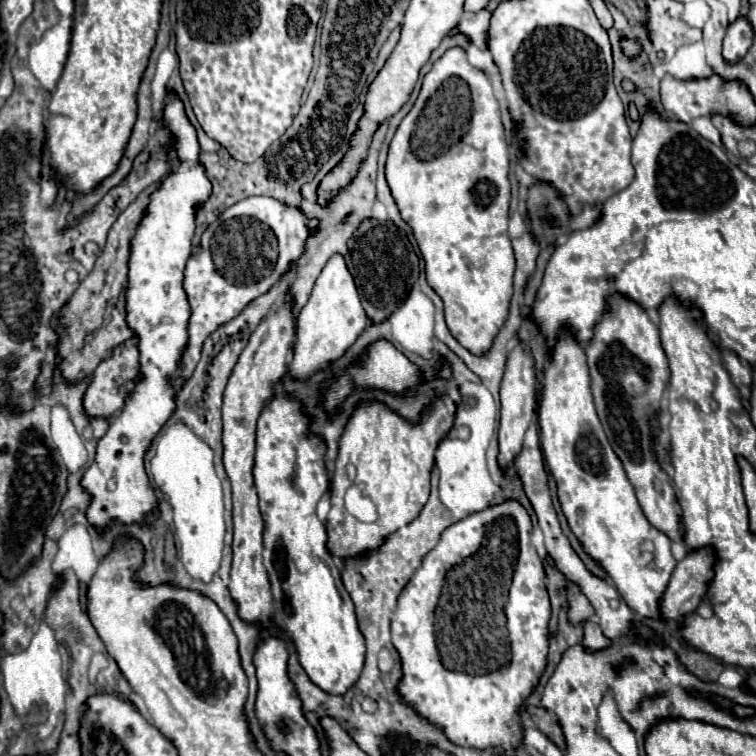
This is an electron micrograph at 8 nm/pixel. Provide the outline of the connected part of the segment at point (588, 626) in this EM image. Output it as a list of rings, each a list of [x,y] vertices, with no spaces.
[[[584,621],[584,643],[582,643],[588,651],[598,651],[610,645],[610,641],[602,635],[598,623],[594,621]]]

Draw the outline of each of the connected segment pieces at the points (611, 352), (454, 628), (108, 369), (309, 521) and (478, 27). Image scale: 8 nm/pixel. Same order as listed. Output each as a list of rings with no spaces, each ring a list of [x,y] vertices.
[[[608,295],[608,311],[604,313],[604,319],[596,323],[586,355],[598,417],[612,449],[636,489],[646,519],[672,541],[682,541],[684,527],[680,527],[680,503],[676,503],[676,493],[668,473],[660,467],[652,451],[650,417],[660,413],[660,397],[670,377],[658,327],[650,321],[646,309],[632,303],[632,299],[624,299],[624,295]]]
[[[518,501],[492,505],[450,525],[404,587],[392,617],[392,643],[400,653],[404,673],[398,687],[402,699],[462,747],[496,745],[516,751],[522,745],[518,707],[546,667],[550,621],[544,565],[530,543],[530,531],[532,521]]]
[[[132,335],[132,339],[126,339],[124,343],[120,343],[120,347],[114,349],[114,357],[112,359],[104,359],[96,371],[92,373],[92,381],[90,387],[84,395],[84,407],[86,413],[92,417],[112,417],[114,413],[120,411],[120,407],[124,407],[128,395],[132,393],[132,387],[140,381],[140,361],[138,361],[140,353],[136,347],[136,335]]]
[[[278,391],[276,399],[264,407],[258,419],[258,437],[256,437],[256,465],[254,465],[254,483],[260,497],[260,511],[266,523],[264,529],[264,567],[268,571],[276,621],[286,629],[288,637],[298,649],[298,659],[308,677],[326,693],[342,695],[346,693],[360,677],[364,667],[364,637],[356,625],[354,603],[342,583],[340,569],[334,563],[332,553],[326,547],[326,527],[316,515],[318,499],[328,491],[328,467],[324,463],[326,443],[310,433],[310,419],[302,411],[302,403],[294,401],[290,393]]]
[[[482,9],[476,13],[474,19],[462,19],[458,23],[456,29],[452,29],[452,33],[462,31],[464,35],[468,35],[470,43],[476,45],[478,49],[486,49],[486,31],[488,31],[488,23],[490,23],[490,11]]]

